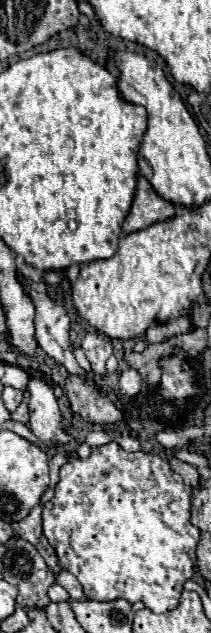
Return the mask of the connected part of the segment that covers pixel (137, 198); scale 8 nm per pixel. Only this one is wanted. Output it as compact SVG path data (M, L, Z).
M140 175L130 213L126 215L126 219L122 223L122 231L124 233L134 233L134 231L140 231L140 229L144 229L152 223L170 219L174 215L176 215L176 205L162 199L154 191L154 187L148 183L148 179Z

